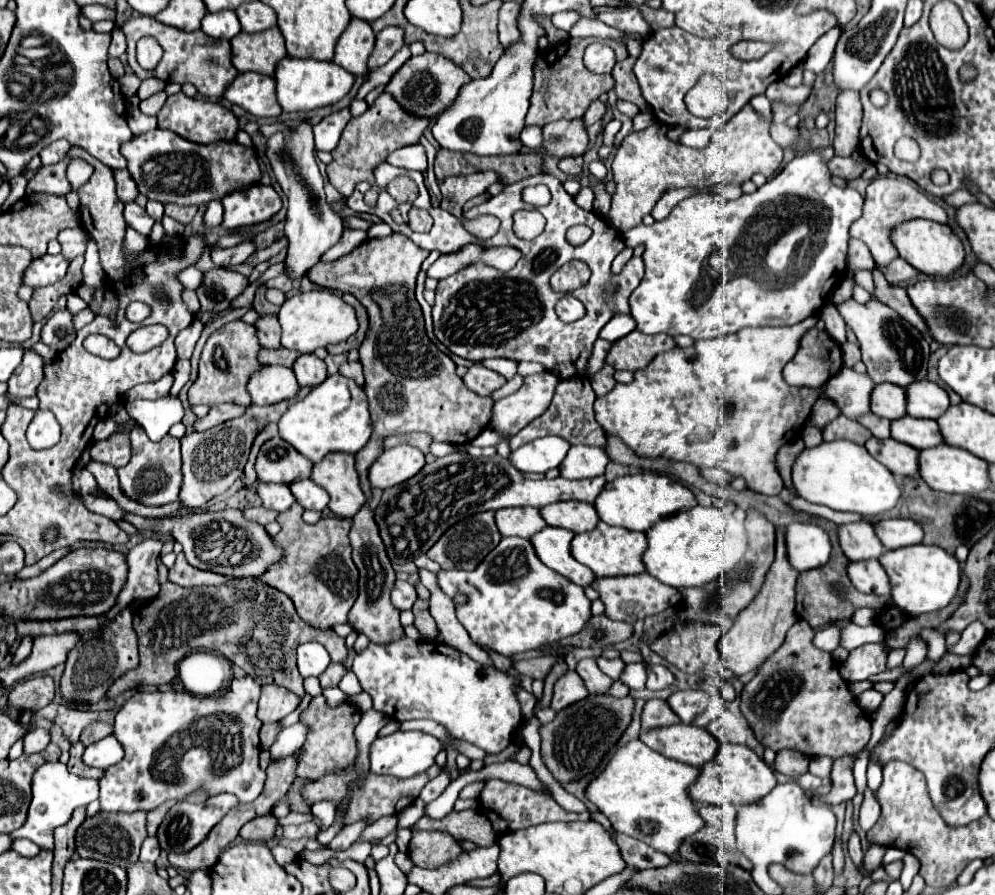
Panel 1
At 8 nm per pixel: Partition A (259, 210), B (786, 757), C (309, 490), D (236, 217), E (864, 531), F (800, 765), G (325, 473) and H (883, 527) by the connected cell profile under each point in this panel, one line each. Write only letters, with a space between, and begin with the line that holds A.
A D
B F
C
E
G
H

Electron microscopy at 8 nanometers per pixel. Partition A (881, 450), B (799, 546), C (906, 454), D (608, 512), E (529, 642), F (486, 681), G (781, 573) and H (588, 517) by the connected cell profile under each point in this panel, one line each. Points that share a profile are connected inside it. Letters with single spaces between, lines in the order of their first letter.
A C
B
D
E
F
G
H

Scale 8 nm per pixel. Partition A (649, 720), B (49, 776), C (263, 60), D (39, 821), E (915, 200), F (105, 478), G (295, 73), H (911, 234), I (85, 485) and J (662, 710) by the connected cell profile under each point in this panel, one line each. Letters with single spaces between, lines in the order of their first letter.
A J
B D
C
E
F
G
H
I

